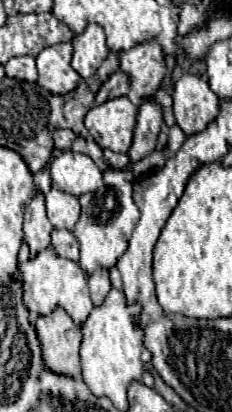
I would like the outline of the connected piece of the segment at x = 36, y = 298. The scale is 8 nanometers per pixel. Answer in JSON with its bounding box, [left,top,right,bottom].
[20,247,94,327]

